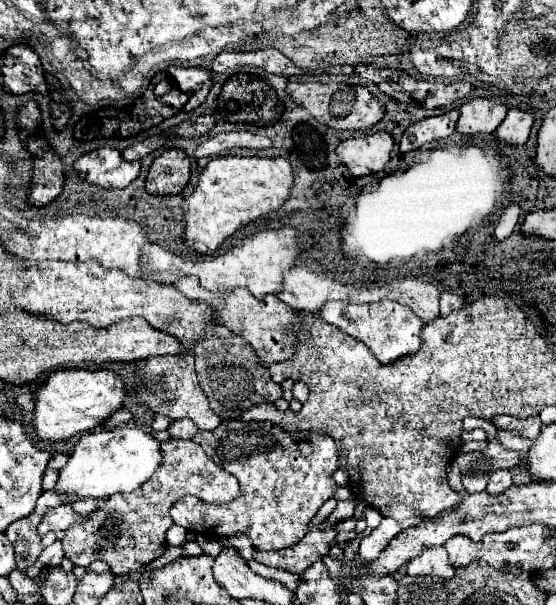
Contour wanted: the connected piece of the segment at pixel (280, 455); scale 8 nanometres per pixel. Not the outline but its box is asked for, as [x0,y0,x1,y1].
[169,418,337,550]

